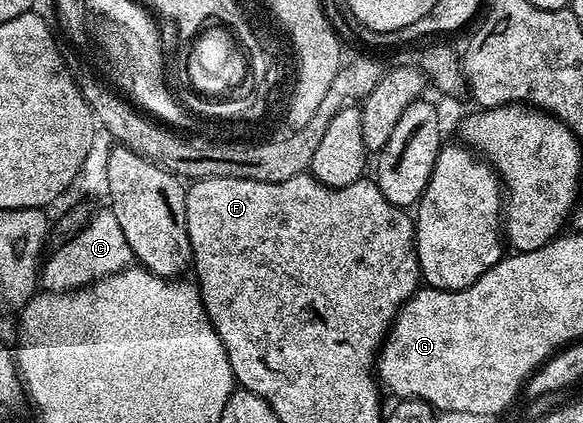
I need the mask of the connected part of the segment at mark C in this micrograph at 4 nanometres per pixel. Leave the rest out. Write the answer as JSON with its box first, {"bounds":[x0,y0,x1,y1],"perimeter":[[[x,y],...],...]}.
{"bounds":[40,206,133,292],"perimeter":[[[108,206],[97,209],[87,226],[64,246],[51,251],[43,261],[40,270],[41,285],[52,292],[73,291],[76,288],[87,286],[95,280],[110,276],[133,263],[131,247],[125,241],[124,230],[117,221],[115,212]]]}

